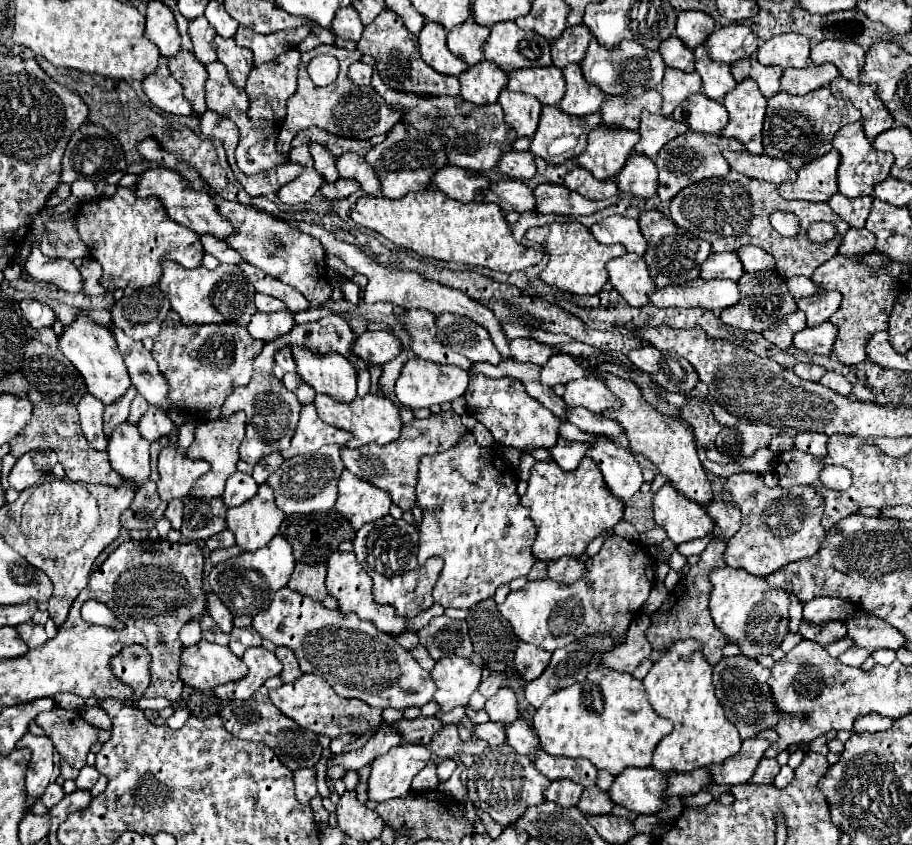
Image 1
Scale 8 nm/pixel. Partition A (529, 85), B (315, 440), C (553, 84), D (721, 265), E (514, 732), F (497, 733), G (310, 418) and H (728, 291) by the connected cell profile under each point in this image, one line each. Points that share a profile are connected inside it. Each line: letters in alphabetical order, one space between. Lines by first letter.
A C
B G
D
E
F
H

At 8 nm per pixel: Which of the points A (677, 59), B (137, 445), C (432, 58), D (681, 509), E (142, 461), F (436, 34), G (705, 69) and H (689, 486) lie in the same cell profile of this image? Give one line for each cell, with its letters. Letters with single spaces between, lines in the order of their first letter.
A
B E
C F
D
G
H

